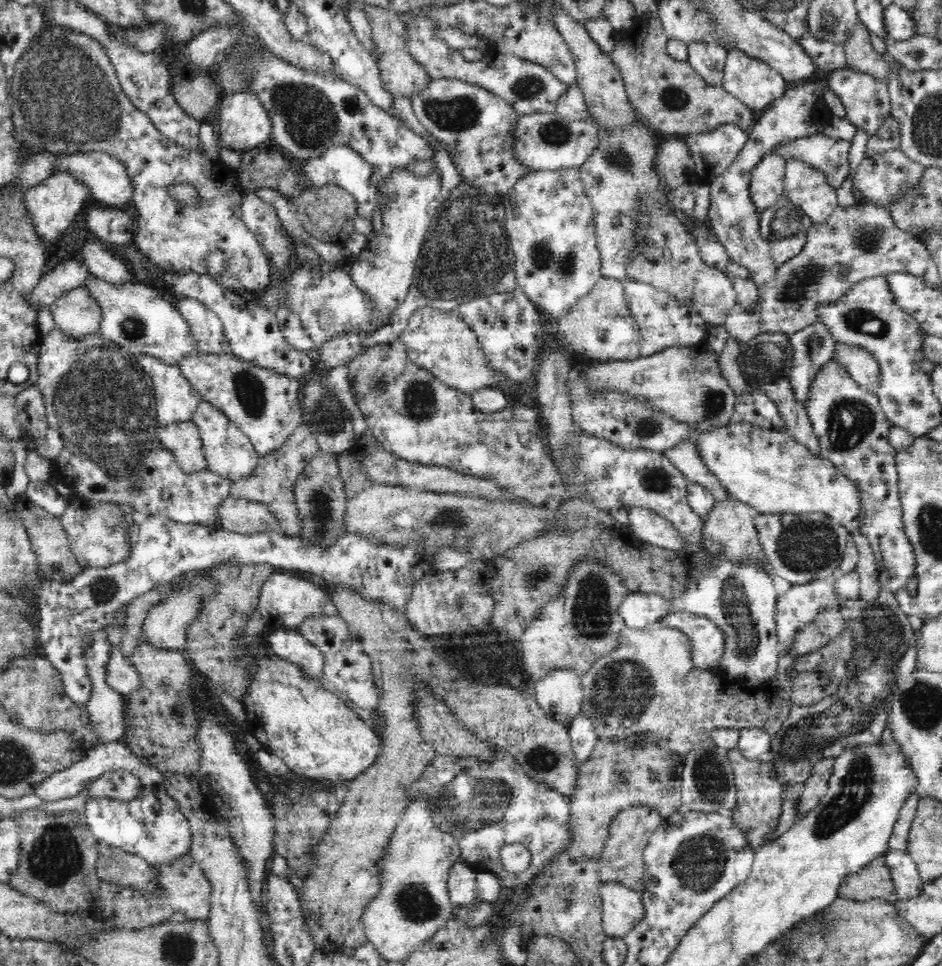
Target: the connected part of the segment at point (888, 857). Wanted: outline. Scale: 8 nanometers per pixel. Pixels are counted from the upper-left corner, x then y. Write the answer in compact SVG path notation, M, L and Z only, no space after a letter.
M888 850L885 854L886 865L891 873L898 901L917 898L923 890L919 869L906 851Z

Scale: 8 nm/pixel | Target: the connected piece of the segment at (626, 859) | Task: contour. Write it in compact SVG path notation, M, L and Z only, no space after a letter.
M650 805L630 806L621 810L610 824L609 838L599 861L599 880L601 883L620 883L642 892L644 888L645 859L643 852L650 836L664 825L663 816Z

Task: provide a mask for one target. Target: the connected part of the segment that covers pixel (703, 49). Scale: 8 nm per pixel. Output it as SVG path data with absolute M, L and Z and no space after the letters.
M692 41L687 44L690 66L704 78L707 83L721 85L723 68L726 64L727 50L712 41Z

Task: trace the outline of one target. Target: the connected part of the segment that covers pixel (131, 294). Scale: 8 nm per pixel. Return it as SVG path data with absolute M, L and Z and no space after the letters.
M89 273L82 290L90 292L102 307L102 339L118 343L127 354L136 357L141 353L165 364L178 365L189 354L199 352L188 321L177 306L156 293L152 283L128 280L126 284L110 284Z

